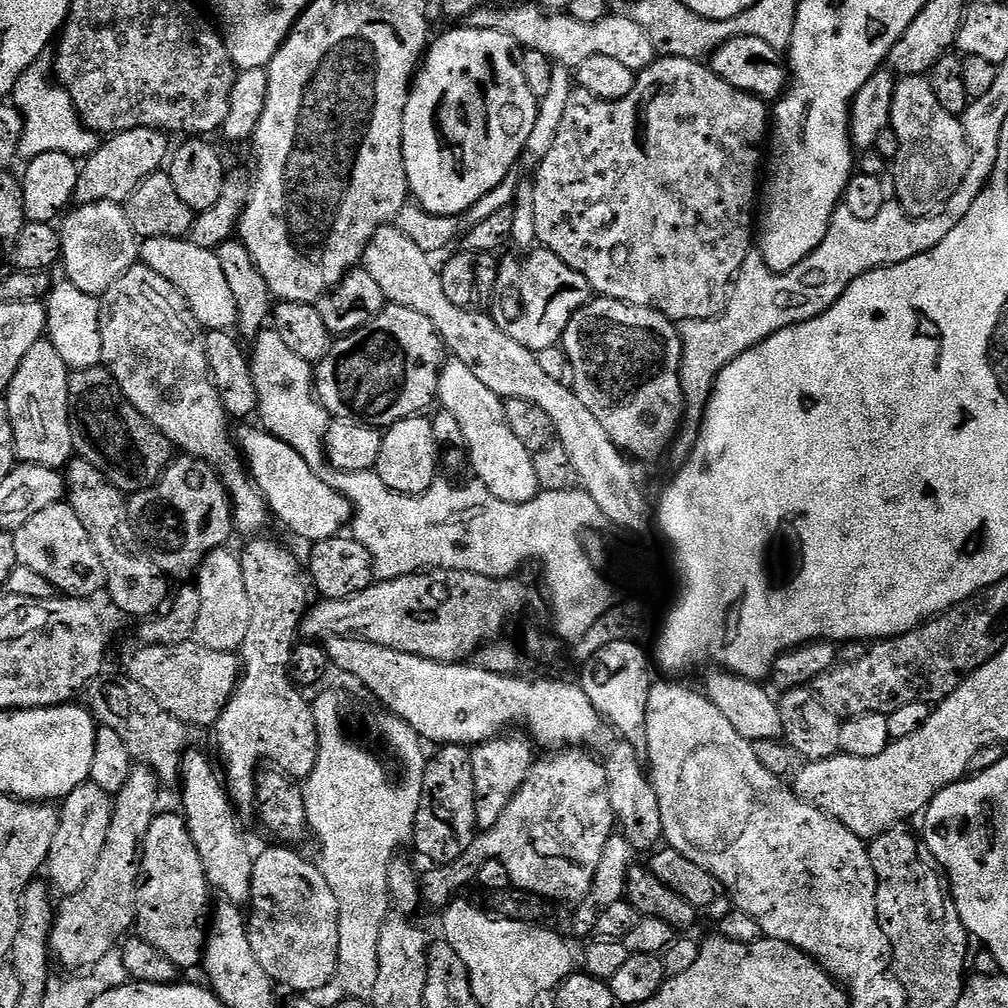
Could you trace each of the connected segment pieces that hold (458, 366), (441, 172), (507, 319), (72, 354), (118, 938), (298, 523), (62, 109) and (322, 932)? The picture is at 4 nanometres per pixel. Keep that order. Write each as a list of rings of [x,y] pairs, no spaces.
[[[455,358],[445,359],[436,395],[439,407],[454,414],[458,426],[462,426],[470,468],[476,471],[480,479],[477,481],[483,488],[490,490],[494,498],[515,504],[525,504],[540,495],[542,489],[538,474],[534,474],[533,453],[528,452],[514,430],[510,430],[510,422],[506,422],[504,400],[494,394],[494,390],[489,390],[474,374],[474,370],[466,366],[466,362]]]
[[[452,26],[449,32],[444,32],[437,40],[435,37],[431,41],[422,61],[422,67],[412,81],[412,90],[408,93],[404,111],[404,165],[406,166],[408,190],[414,197],[415,203],[430,214],[463,217],[464,213],[470,210],[470,206],[474,206],[474,202],[478,202],[478,198],[482,198],[487,192],[494,190],[494,186],[498,186],[498,182],[505,180],[508,173],[517,167],[516,164],[523,157],[524,147],[530,138],[530,130],[534,130],[538,97],[532,93],[526,82],[526,74],[520,65],[521,59],[520,45],[514,38],[510,38],[510,34],[502,34],[498,30]]]
[[[540,246],[529,251],[525,260],[508,256],[500,264],[496,293],[492,295],[490,315],[492,320],[518,346],[526,346],[531,352],[541,352],[557,347],[570,326],[570,318],[581,306],[593,299],[590,282],[582,278],[562,258]]]
[[[68,279],[53,283],[46,297],[48,327],[46,338],[58,350],[62,362],[69,370],[81,372],[87,368],[99,368],[102,364],[102,322],[100,321],[101,297],[85,294]]]
[[[145,766],[133,767],[130,778],[126,778],[126,786],[115,793],[112,806],[112,821],[106,834],[106,846],[102,846],[102,858],[98,858],[98,866],[94,866],[94,874],[90,874],[90,882],[82,886],[72,896],[64,896],[55,909],[56,921],[52,923],[52,937],[48,943],[50,956],[68,970],[87,970],[98,963],[106,954],[113,950],[133,931],[136,923],[136,886],[140,883],[140,854],[144,839],[150,830],[150,822],[158,815],[156,808],[160,804],[160,779],[152,769]]]
[[[239,425],[236,438],[246,467],[267,498],[269,511],[275,519],[277,516],[292,533],[310,544],[339,535],[351,523],[354,515],[349,500],[318,478],[318,474],[310,469],[306,460],[289,443],[274,438],[261,427],[255,427]]]
[[[45,54],[35,60],[18,78],[10,93],[11,103],[24,116],[24,129],[20,139],[21,161],[38,158],[38,154],[61,152],[77,158],[87,158],[100,147],[102,140],[90,131],[76,112],[76,106],[65,88],[54,82],[54,60]]]
[[[292,846],[268,848],[252,861],[252,899],[250,915],[247,917],[248,937],[254,950],[254,958],[270,974],[270,978],[280,987],[293,988],[296,994],[307,994],[326,986],[334,978],[340,957],[340,907],[334,890],[320,873],[319,867],[304,856],[299,856]]]

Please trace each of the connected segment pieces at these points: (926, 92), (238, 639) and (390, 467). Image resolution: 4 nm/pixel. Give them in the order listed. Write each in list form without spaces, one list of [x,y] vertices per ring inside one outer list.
[[[927,75],[906,76],[896,85],[890,131],[900,143],[900,149],[890,168],[890,184],[894,189],[895,199],[912,216],[935,216],[962,186],[972,165],[973,150],[968,145],[961,117],[950,114],[938,103]]]
[[[227,547],[215,548],[200,563],[194,586],[200,592],[202,610],[198,614],[195,639],[210,650],[239,653],[250,630],[252,607],[250,597],[246,594],[246,578],[242,576],[239,555],[235,551],[228,551]]]
[[[427,415],[402,418],[394,422],[382,435],[382,450],[378,450],[375,472],[392,492],[403,496],[422,496],[437,483],[436,467],[442,464],[442,456],[434,438],[434,426]]]

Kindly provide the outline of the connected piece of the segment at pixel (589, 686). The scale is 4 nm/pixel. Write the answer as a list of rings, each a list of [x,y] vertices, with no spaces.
[[[634,641],[612,642],[602,648],[597,655],[600,668],[585,667],[582,678],[580,678],[581,688],[589,698],[591,705],[598,710],[600,716],[603,716],[613,729],[643,730],[646,726],[649,692],[654,683],[654,676],[650,674],[652,664],[649,655],[647,658],[644,650]]]

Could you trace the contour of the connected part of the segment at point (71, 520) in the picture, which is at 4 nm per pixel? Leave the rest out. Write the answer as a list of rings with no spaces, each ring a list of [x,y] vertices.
[[[67,502],[51,504],[46,510],[38,510],[30,522],[26,522],[15,533],[18,565],[42,574],[57,593],[68,598],[92,598],[95,592],[105,591],[108,579],[102,570],[102,558],[86,534],[86,526],[78,522],[78,514]]]

